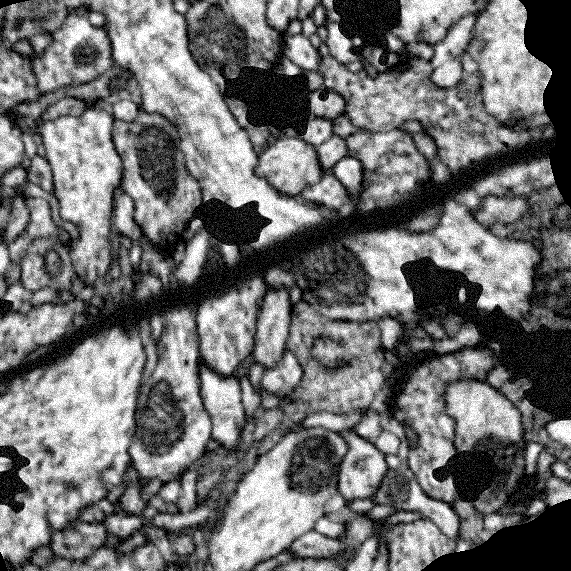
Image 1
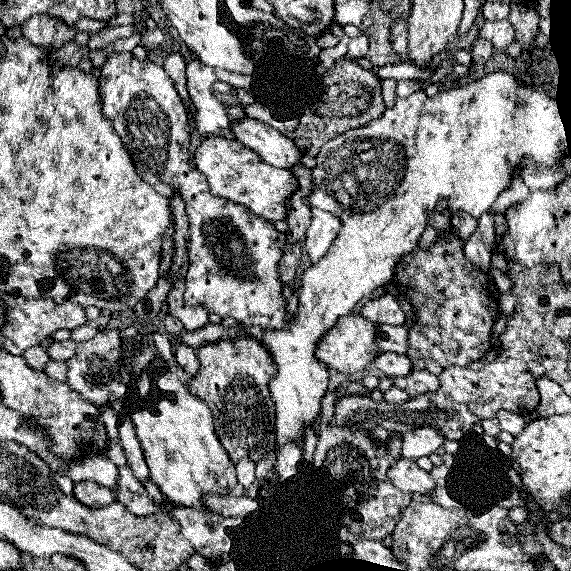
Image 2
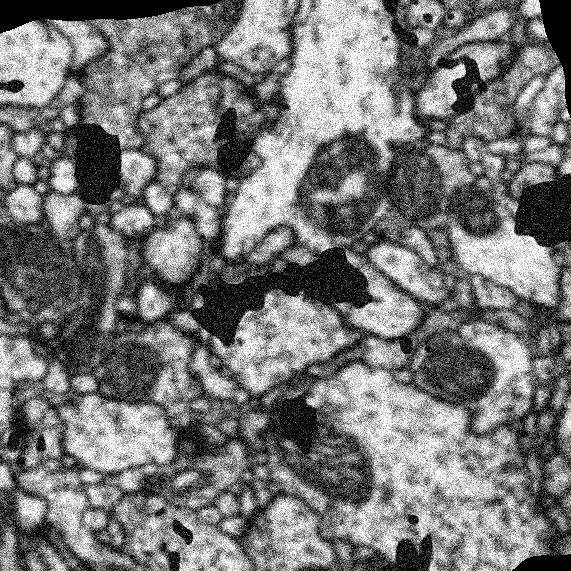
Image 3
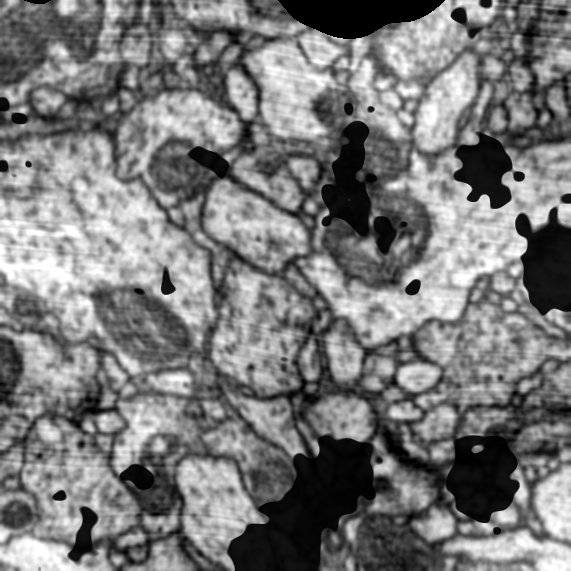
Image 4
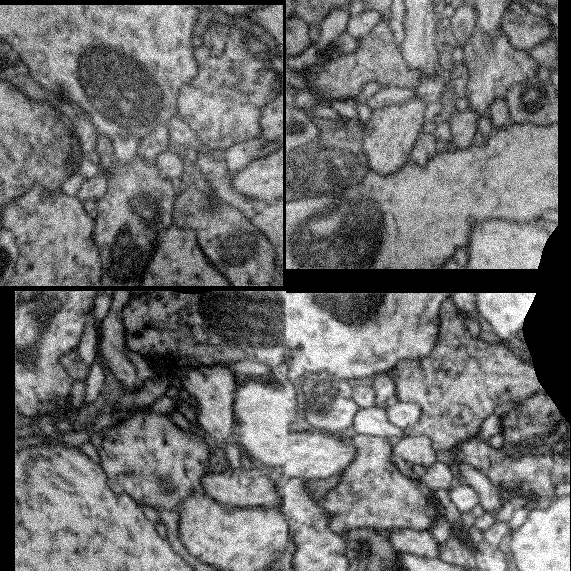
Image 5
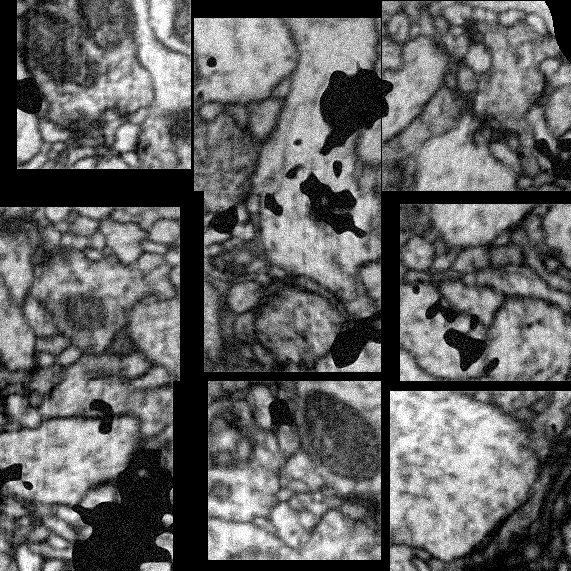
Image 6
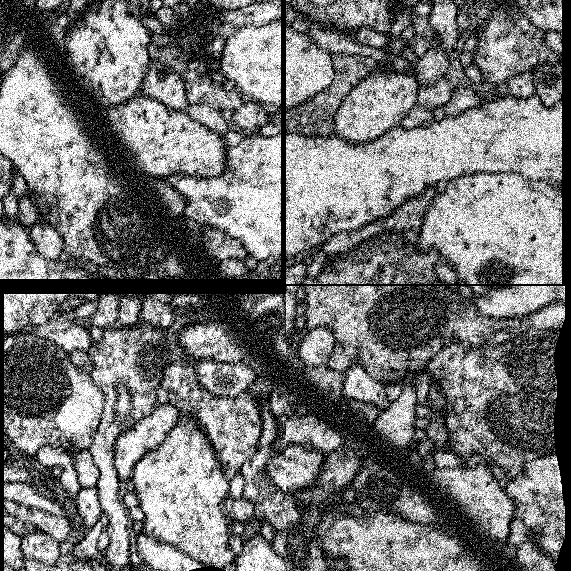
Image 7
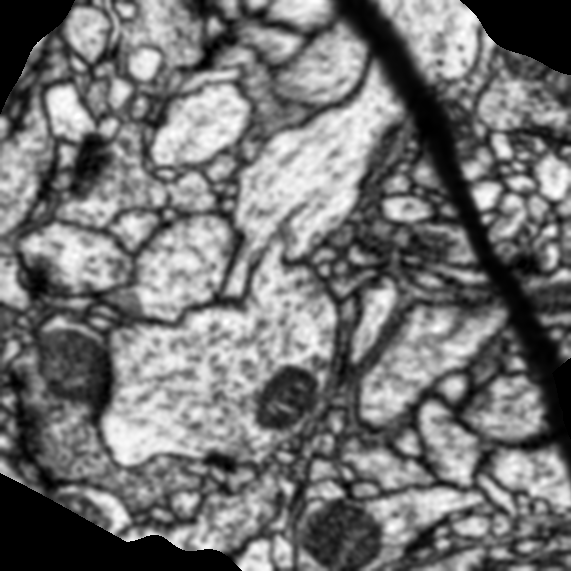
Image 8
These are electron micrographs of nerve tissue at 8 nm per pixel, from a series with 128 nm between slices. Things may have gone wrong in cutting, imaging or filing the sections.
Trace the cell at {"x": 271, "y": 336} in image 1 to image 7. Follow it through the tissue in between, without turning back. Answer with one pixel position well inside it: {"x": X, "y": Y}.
{"x": 161, "y": 83}

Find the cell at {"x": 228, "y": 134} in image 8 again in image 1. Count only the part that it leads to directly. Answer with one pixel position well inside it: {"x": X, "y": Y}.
{"x": 281, "y": 496}

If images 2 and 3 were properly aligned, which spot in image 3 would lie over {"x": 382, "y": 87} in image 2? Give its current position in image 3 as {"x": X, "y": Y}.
{"x": 423, "y": 144}

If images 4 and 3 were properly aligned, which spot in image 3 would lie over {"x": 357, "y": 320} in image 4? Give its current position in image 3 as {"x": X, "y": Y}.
{"x": 272, "y": 229}

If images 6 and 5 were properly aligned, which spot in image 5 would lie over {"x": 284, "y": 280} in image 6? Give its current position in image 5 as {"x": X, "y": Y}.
{"x": 273, "y": 79}

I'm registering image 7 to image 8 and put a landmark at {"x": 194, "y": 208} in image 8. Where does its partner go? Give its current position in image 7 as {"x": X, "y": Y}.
{"x": 202, "y": 114}

